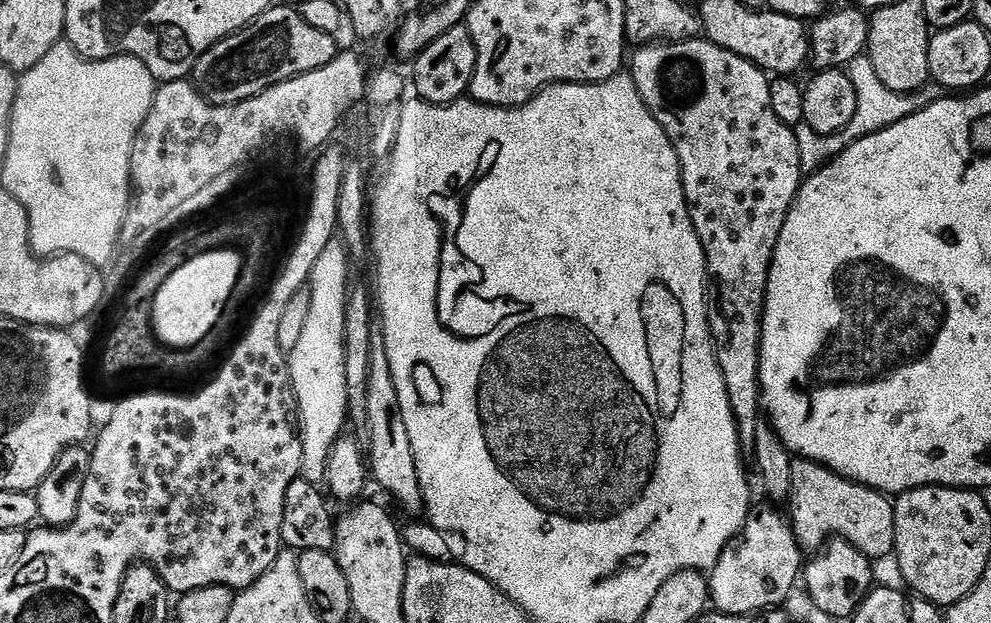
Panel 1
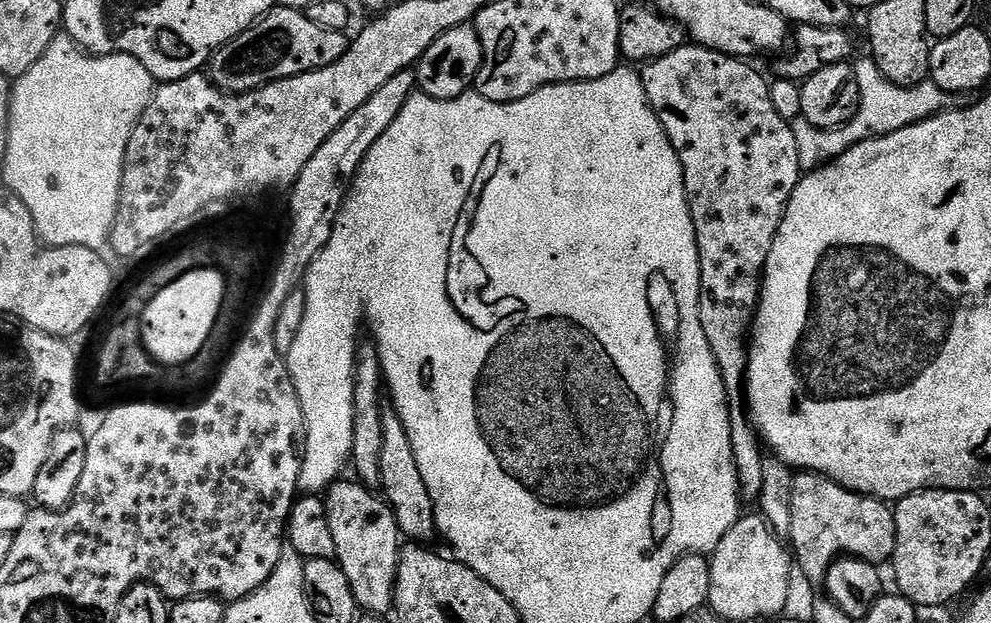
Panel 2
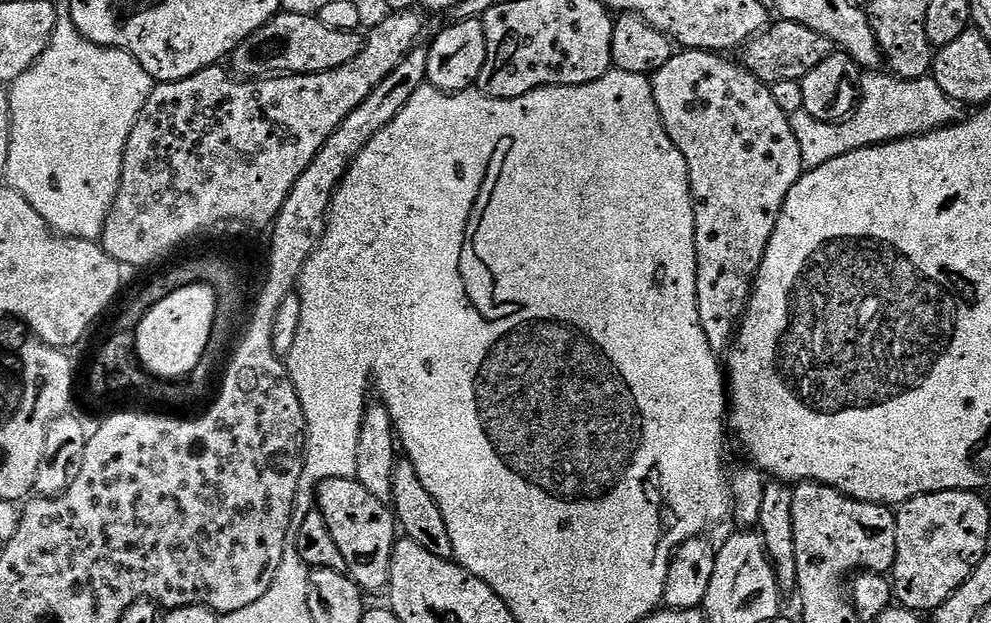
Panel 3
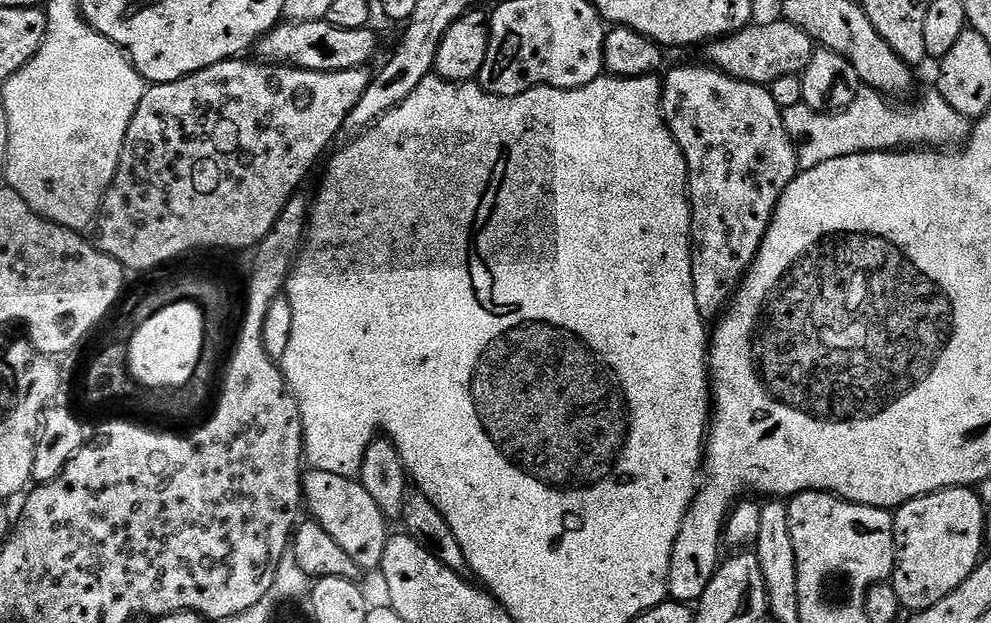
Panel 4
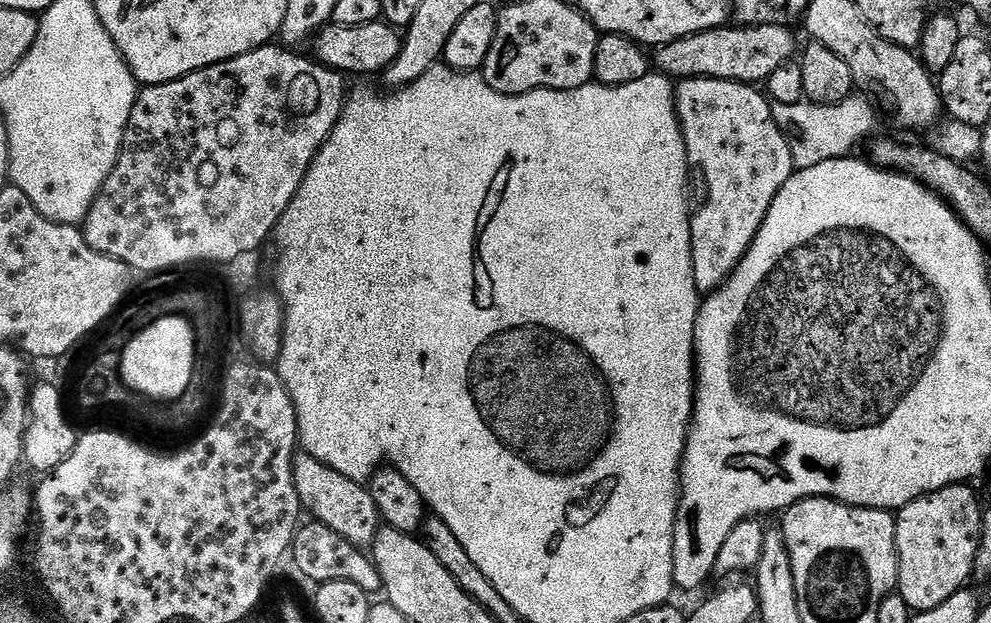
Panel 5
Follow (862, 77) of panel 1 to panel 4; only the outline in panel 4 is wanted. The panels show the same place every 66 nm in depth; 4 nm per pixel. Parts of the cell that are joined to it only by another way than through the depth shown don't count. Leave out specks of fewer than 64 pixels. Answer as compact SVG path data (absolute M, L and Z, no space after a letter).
M867 86L861 87L859 94L841 112L815 112L801 102L798 106L783 109L784 129L792 143L796 145L796 163L801 169L817 168L822 162L834 162L834 158L846 158L850 154L863 152L886 152L900 150L905 146L927 146L932 150L948 150L963 145L972 134L973 121L968 120L942 94L935 90L924 92L913 104L893 102L883 92Z

